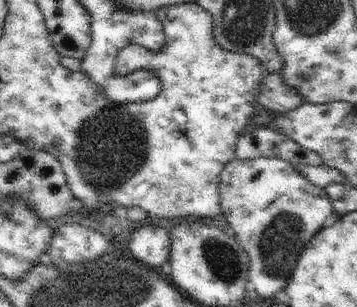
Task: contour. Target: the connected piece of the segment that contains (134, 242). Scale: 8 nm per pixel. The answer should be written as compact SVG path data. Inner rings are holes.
M140 225L132 230L134 234L130 234L130 256L133 259L156 270L170 262L170 235L167 226L152 228Z

